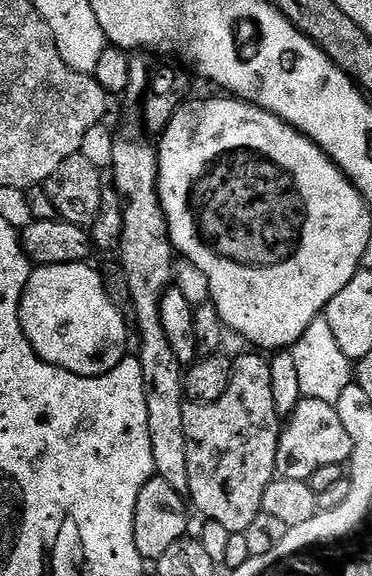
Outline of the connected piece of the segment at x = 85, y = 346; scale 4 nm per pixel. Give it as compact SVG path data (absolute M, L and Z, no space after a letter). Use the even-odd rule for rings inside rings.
M84 262L36 267L30 273L29 283L21 297L21 323L31 348L35 348L47 364L75 372L75 376L83 376L87 380L114 373L127 357L125 318L121 315L124 313L109 298L104 277L98 271L96 274L91 267Z

